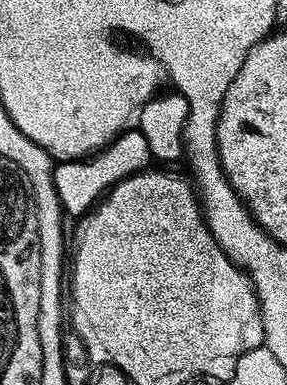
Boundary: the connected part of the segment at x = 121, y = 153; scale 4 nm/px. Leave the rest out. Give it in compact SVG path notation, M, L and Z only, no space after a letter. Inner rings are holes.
M138 128L123 129L104 149L101 149L95 156L87 157L85 160L64 160L60 166L55 165L54 187L58 193L58 199L62 205L63 211L67 215L81 216L91 209L105 195L111 186L115 186L120 180L124 180L133 174L140 174L151 165L152 157L149 152L148 143Z

